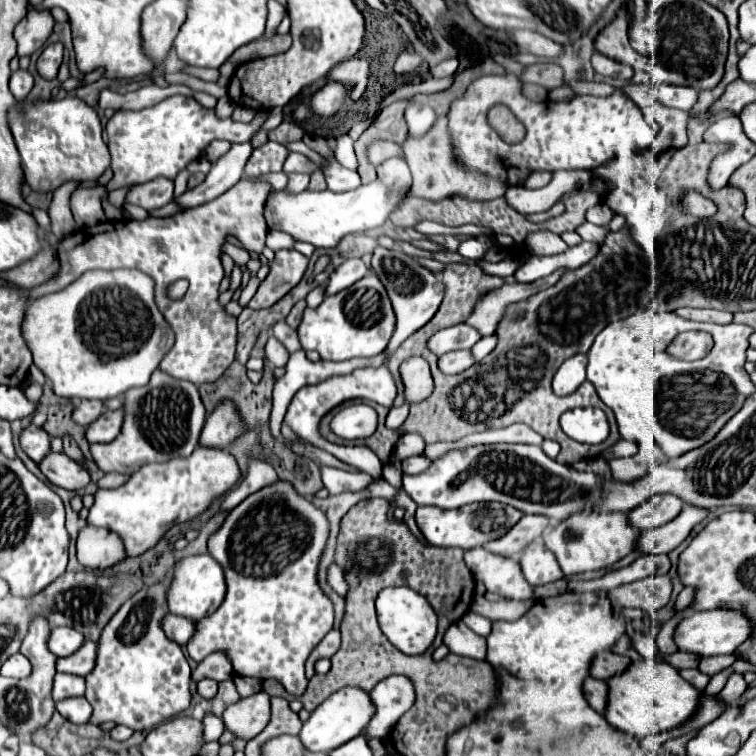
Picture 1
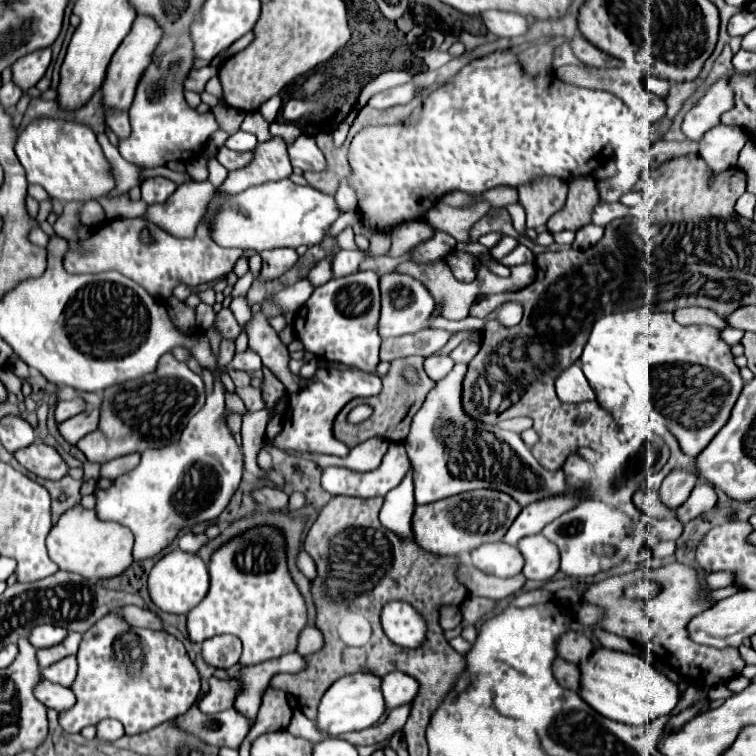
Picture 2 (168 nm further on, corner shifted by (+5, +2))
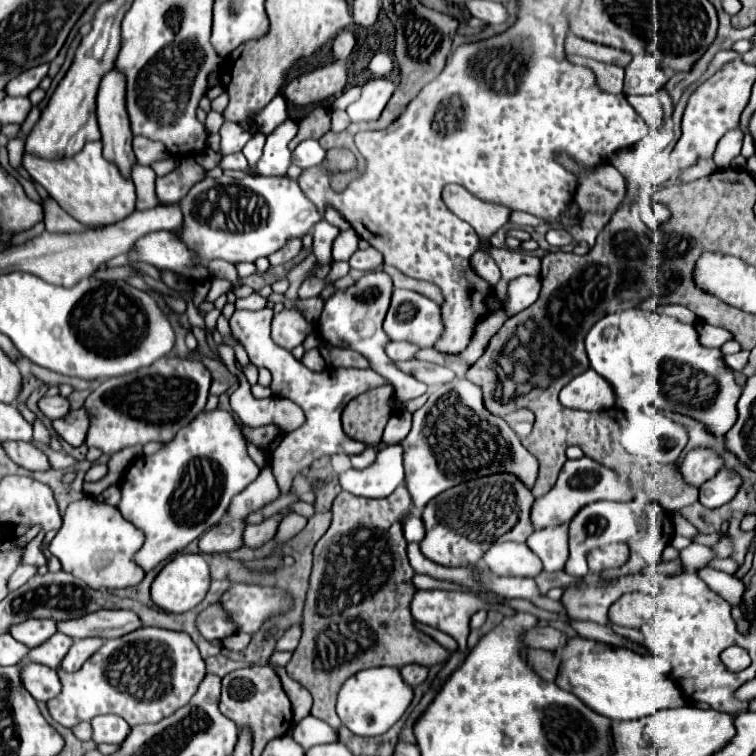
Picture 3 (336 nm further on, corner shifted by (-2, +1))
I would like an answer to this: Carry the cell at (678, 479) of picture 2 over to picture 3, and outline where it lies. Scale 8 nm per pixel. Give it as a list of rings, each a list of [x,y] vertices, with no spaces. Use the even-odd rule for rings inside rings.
[[[693,448],[681,462],[681,474],[687,484],[701,486],[723,468],[723,458],[711,448]]]

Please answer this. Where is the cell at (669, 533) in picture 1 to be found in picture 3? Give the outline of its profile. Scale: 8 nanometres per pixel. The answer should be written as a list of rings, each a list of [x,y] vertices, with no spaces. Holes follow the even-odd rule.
[[[721,468],[711,480],[699,488],[699,502],[707,508],[719,508],[727,504],[739,490],[739,474],[729,468]]]

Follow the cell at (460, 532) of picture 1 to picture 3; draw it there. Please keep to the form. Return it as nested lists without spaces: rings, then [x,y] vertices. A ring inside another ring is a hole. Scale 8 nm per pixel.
[[[499,472],[475,480],[467,480],[435,496],[423,510],[425,538],[421,552],[441,566],[477,564],[495,542],[525,542],[535,530],[531,524],[531,506],[535,498],[531,490],[509,472]]]

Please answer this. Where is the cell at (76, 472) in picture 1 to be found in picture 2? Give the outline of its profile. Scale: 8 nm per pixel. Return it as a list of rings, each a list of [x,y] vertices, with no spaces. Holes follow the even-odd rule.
[[[34,443],[30,447],[24,447],[22,451],[16,451],[14,457],[20,461],[22,467],[26,467],[30,473],[42,479],[58,481],[66,477],[70,469],[66,461],[60,457],[60,453],[46,443]]]

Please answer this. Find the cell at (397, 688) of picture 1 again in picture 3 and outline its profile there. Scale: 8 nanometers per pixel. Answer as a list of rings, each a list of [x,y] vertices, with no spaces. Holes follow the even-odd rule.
[[[407,664],[407,666],[401,668],[401,676],[411,686],[419,686],[427,678],[427,672],[429,672],[429,668],[427,666],[421,666],[421,664]]]

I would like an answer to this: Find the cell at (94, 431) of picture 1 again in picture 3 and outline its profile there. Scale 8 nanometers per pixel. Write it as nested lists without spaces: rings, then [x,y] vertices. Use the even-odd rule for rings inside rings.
[[[83,408],[79,410],[71,410],[65,418],[53,420],[53,428],[55,432],[69,442],[71,446],[81,446],[85,442],[87,436],[87,428],[89,428],[89,418],[87,412]]]

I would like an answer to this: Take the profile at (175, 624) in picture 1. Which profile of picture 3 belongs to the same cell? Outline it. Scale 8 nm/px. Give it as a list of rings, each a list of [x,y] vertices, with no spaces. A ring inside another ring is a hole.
[[[99,610],[75,620],[61,620],[57,628],[61,634],[77,638],[119,638],[141,626],[141,620],[131,610]]]

